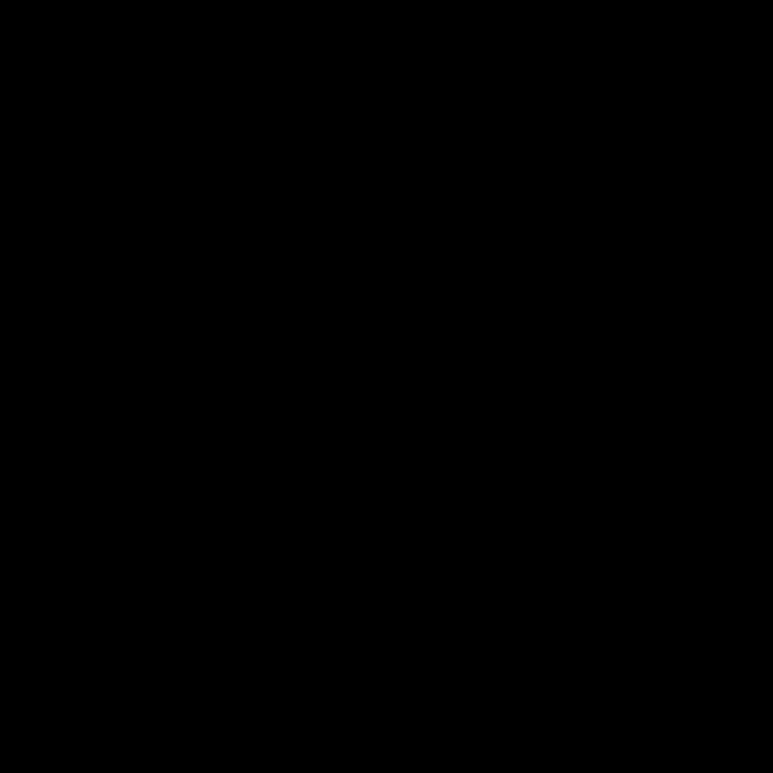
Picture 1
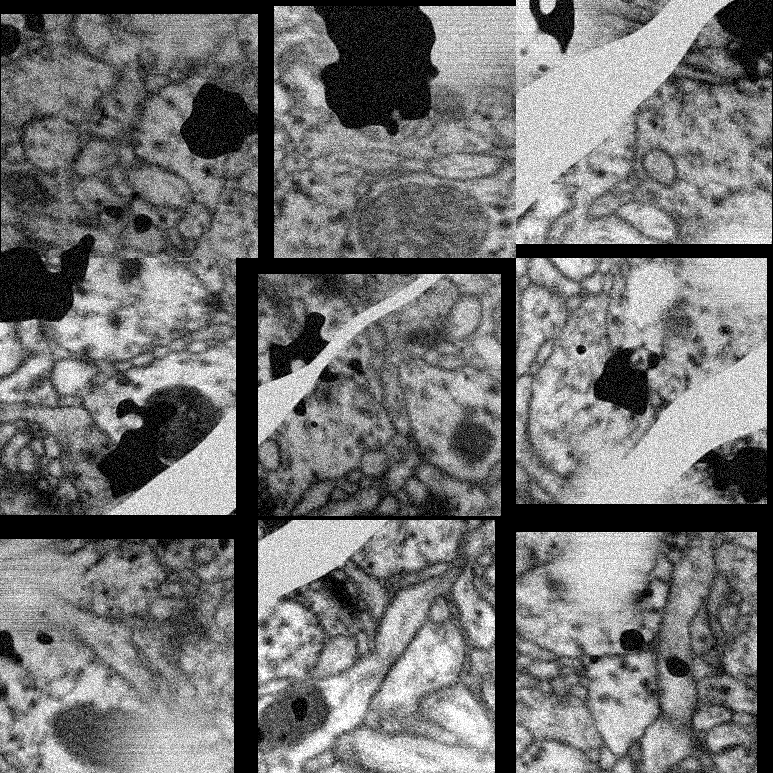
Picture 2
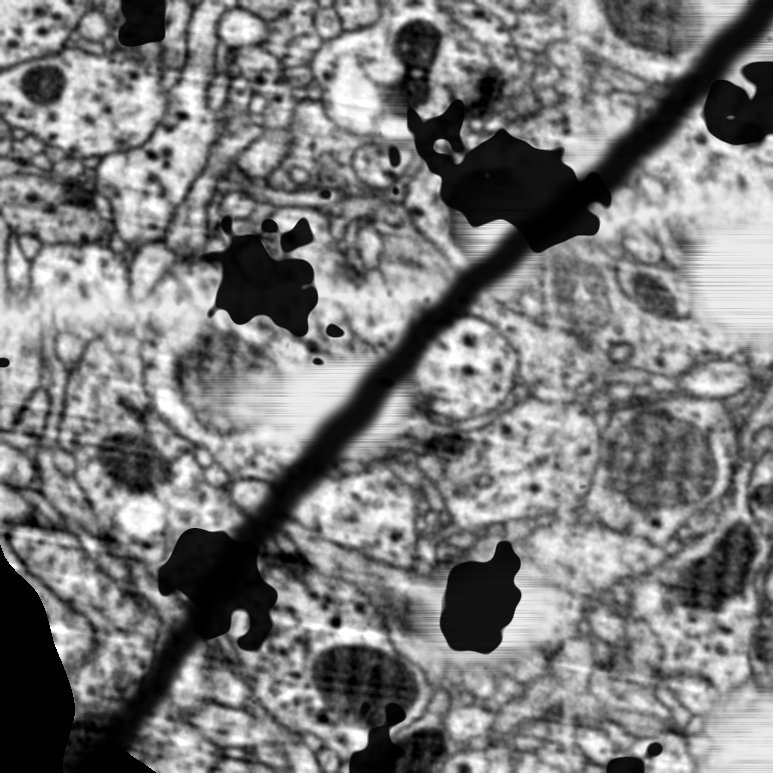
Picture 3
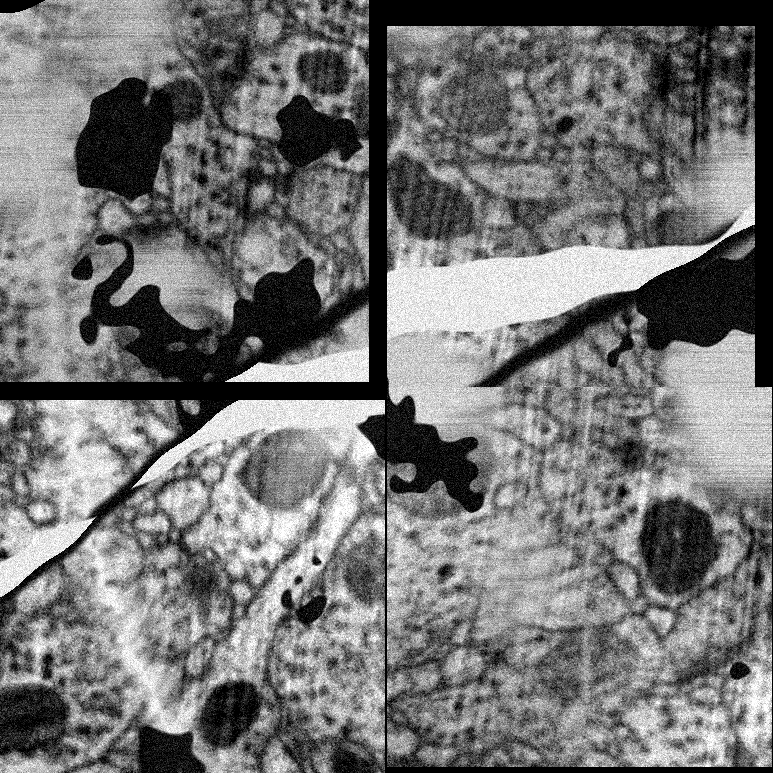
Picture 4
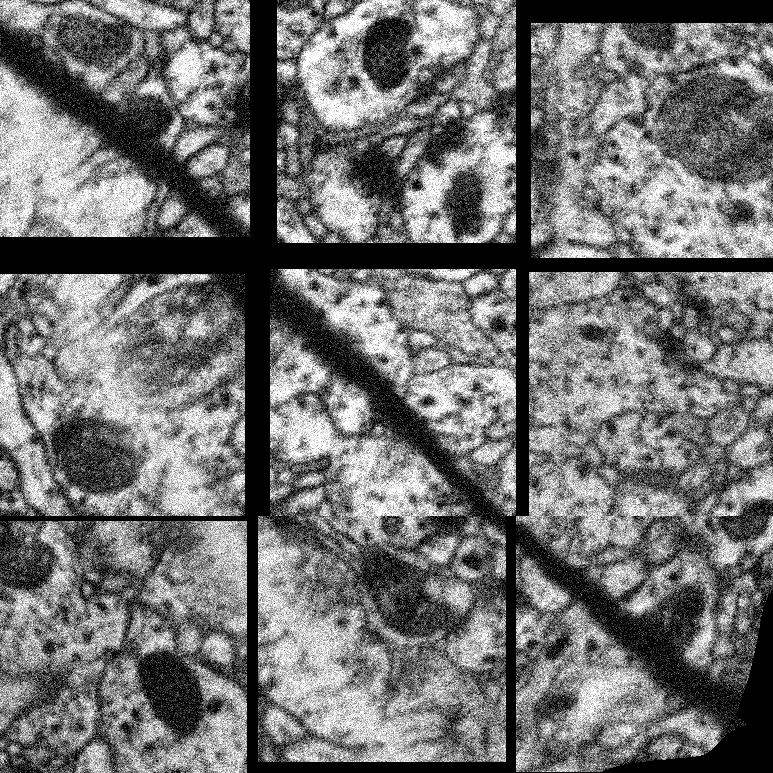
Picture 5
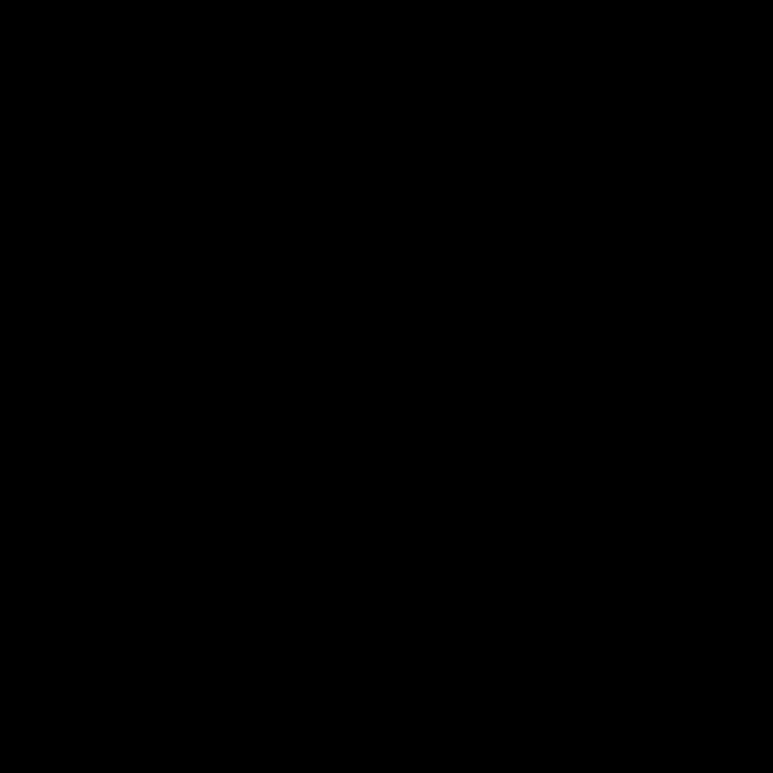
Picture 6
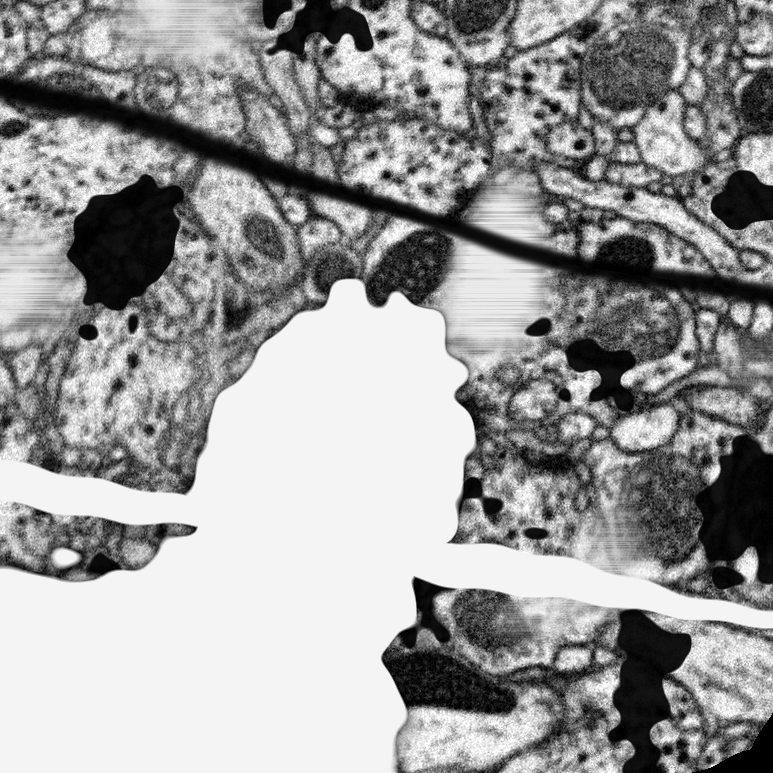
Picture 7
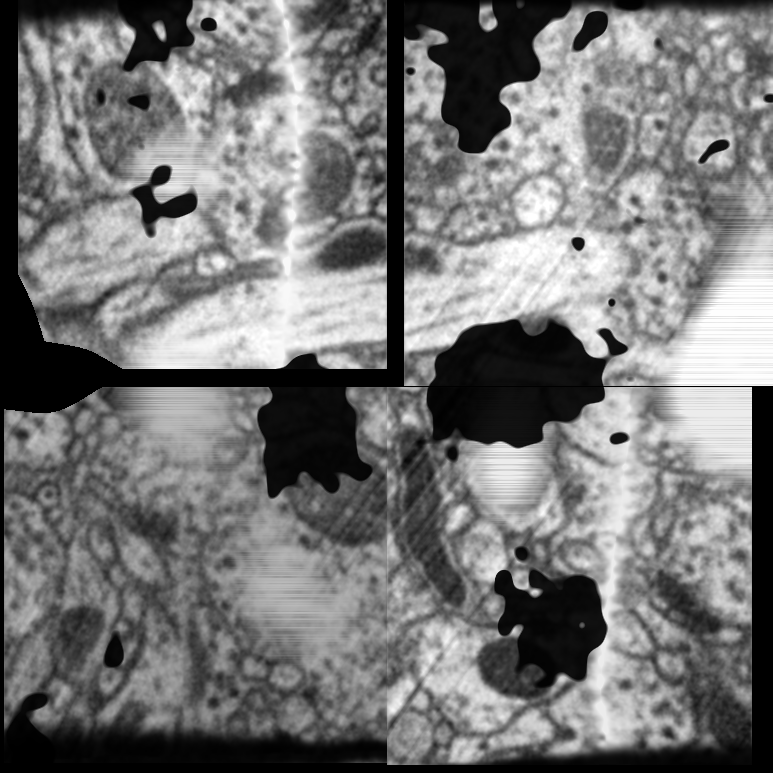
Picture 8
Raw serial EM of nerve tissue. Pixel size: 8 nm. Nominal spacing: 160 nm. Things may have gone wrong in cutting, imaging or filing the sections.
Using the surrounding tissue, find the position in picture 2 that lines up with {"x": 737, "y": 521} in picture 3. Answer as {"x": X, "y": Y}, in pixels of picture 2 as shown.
{"x": 229, "y": 43}

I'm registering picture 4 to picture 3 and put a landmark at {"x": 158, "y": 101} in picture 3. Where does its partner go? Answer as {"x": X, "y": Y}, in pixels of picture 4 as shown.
{"x": 202, "y": 77}

